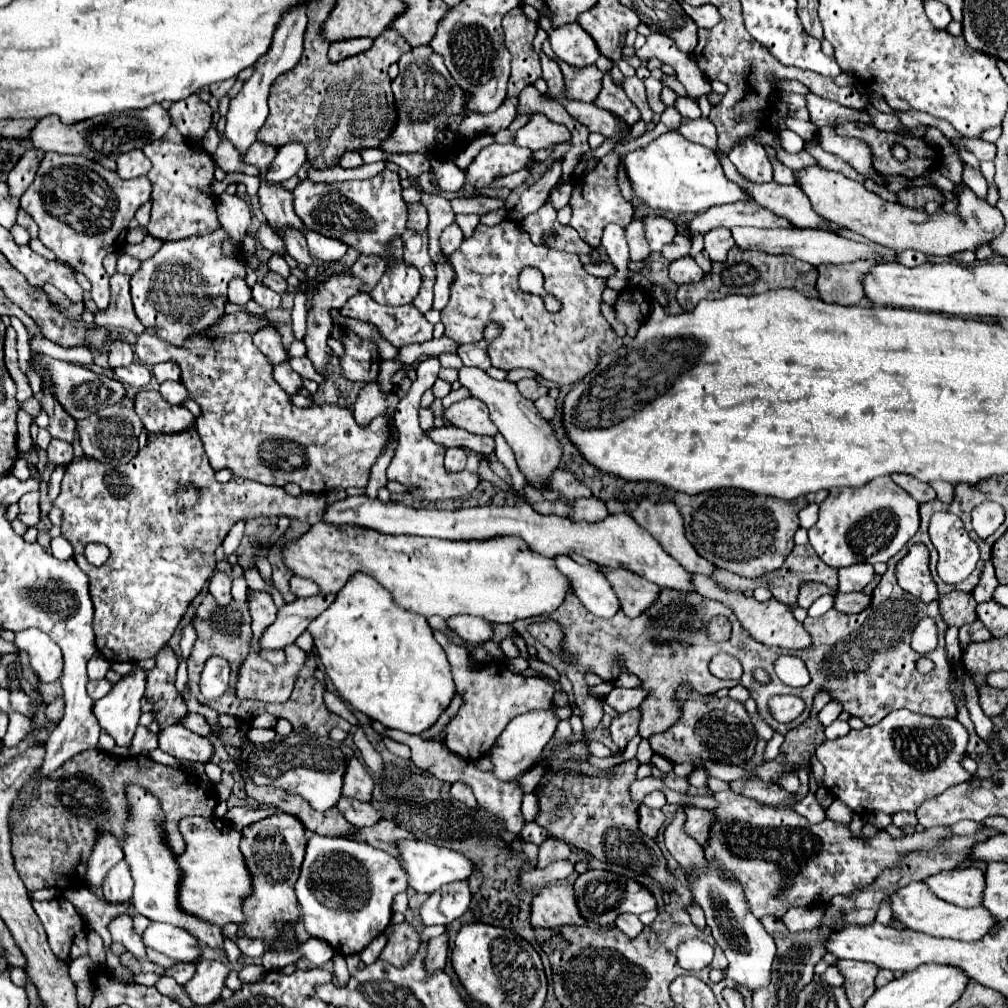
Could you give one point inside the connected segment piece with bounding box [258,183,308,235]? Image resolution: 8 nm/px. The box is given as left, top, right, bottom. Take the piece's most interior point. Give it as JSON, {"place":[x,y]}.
{"place":[276,203]}

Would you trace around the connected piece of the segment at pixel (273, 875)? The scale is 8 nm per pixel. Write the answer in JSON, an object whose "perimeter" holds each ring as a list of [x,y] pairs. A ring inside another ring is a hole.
{"perimeter":[[[278,811],[272,817],[248,825],[242,833],[240,847],[246,865],[252,873],[252,885],[254,885],[254,895],[244,901],[246,923],[242,925],[242,929],[248,937],[262,937],[266,941],[266,947],[272,949],[274,939],[282,939],[280,937],[282,927],[300,917],[294,883],[298,879],[306,849],[304,825],[300,825],[300,819],[294,819],[294,815],[284,815],[282,811]]]}

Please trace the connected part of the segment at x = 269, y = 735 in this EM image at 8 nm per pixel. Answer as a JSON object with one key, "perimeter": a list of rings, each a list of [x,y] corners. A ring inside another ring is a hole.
{"perimeter":[[[250,727],[246,737],[248,737],[250,743],[254,743],[254,745],[262,745],[262,743],[272,741],[272,739],[276,737],[276,733],[274,733],[274,729],[254,729],[254,727]]]}

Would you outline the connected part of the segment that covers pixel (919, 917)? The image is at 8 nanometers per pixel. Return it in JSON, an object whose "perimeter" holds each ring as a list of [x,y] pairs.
{"perimeter":[[[922,881],[910,883],[910,885],[902,887],[900,891],[896,891],[892,895],[892,909],[894,909],[894,919],[900,919],[908,929],[914,929],[914,931],[920,931],[920,933],[926,933],[932,937],[978,941],[992,927],[998,925],[998,921],[992,919],[992,915],[988,915],[988,911],[984,911],[984,907],[964,909],[964,907],[950,905],[950,903],[938,899],[936,895],[932,895],[932,891],[928,891],[928,887]]]}

